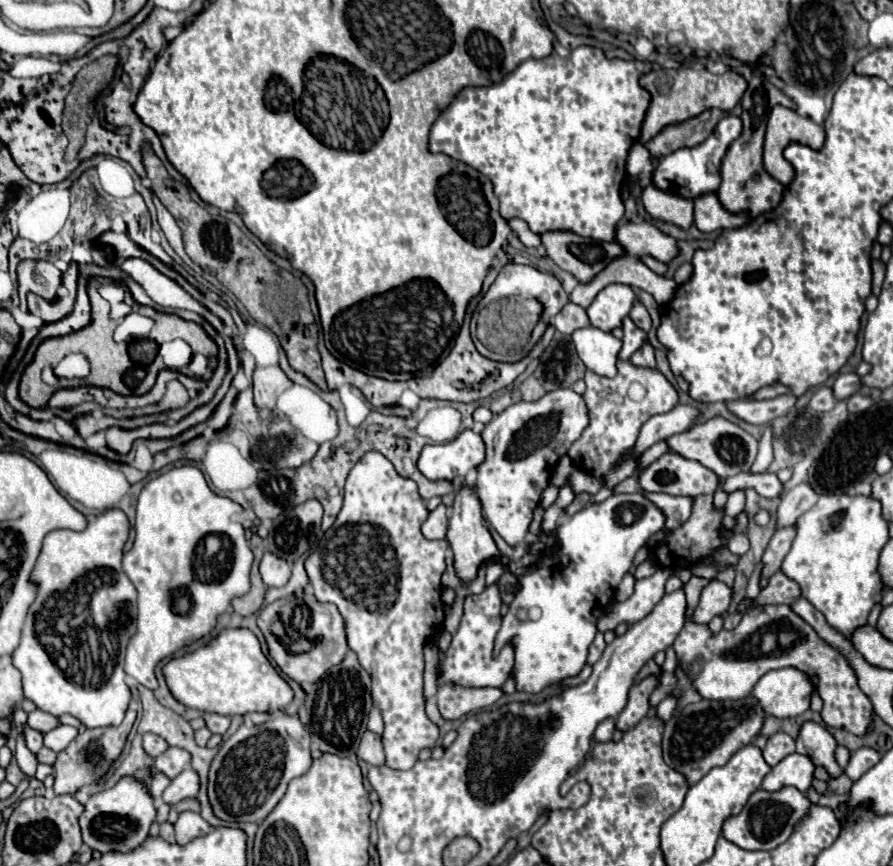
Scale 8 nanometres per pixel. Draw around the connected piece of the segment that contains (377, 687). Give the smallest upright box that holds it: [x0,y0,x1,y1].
[304,451,446,769]

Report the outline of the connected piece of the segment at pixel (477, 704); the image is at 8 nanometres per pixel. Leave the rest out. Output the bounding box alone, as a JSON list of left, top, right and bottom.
[438,683,504,719]

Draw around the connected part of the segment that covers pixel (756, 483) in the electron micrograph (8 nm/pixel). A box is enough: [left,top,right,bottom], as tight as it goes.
[720,473,782,497]

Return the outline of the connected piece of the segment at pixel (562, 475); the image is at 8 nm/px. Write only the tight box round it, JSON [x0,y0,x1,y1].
[551,455,575,487]

